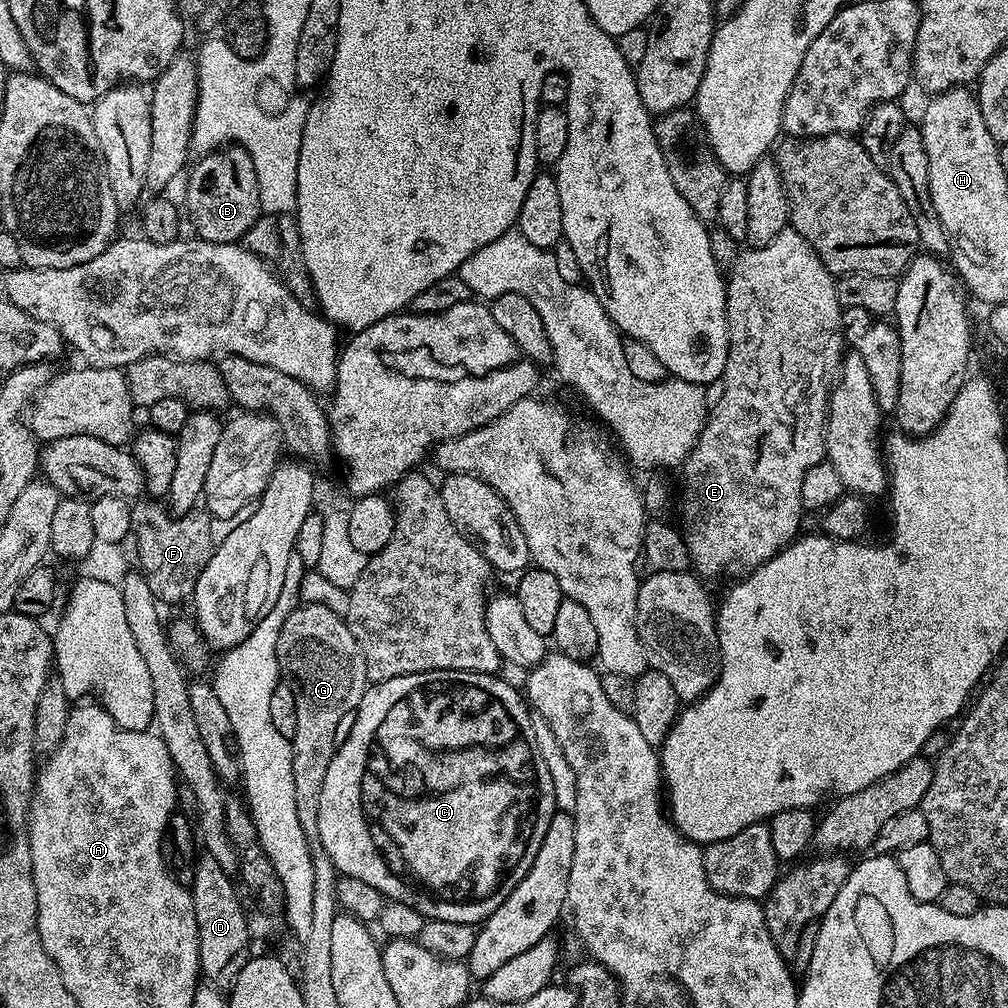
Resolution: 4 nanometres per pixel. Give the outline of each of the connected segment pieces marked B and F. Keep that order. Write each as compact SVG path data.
M225 146L222 148L216 149L214 152L210 152L199 157L200 161L191 168L187 173L188 176L188 185L184 188L184 204L182 200L182 208L186 213L186 220L192 223L192 228L197 237L206 242L214 242L215 244L234 244L240 241L243 241L246 230L250 230L250 226L254 226L254 222L258 222L258 218L262 215L260 211L260 187L258 186L258 174L254 170L254 162L252 161L251 154L246 151L246 149L239 146Z
M136 502L132 504L132 513L130 514L130 536L134 541L136 539L136 560L138 563L139 571L144 573L144 577L146 578L146 582L150 582L150 590L154 590L154 594L156 595L157 601L163 602L164 600L168 604L176 604L179 600L187 601L193 590L196 588L196 583L198 582L198 578L202 574L202 570L206 570L206 562L210 562L210 558L212 557L212 550L214 545L211 542L210 538L210 526L213 517L209 515L207 511L204 510L193 510L190 512L186 512L181 516L177 516L173 514L163 503L160 502L148 502L152 504L140 504L144 502Z

